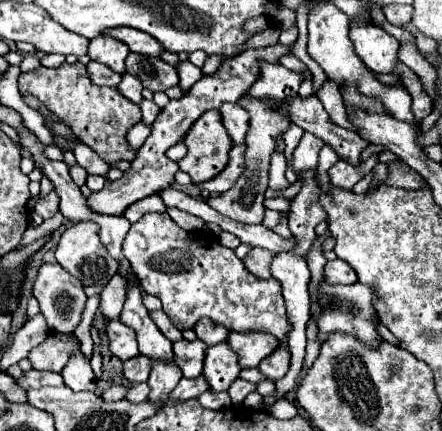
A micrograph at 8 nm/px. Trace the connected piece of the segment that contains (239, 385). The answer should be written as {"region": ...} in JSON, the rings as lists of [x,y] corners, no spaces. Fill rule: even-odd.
{"region":[[[236,378],[236,382],[232,382],[232,386],[228,388],[228,394],[230,394],[230,398],[232,398],[232,404],[240,406],[240,404],[244,402],[244,398],[246,398],[250,392],[254,392],[254,390],[256,390],[256,384],[246,382],[246,380],[242,380],[242,378]]]}

